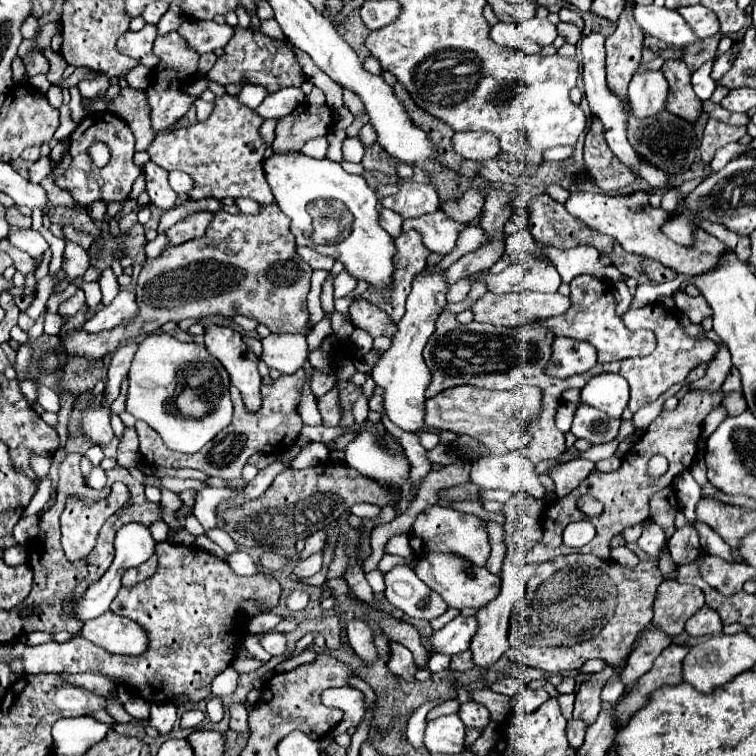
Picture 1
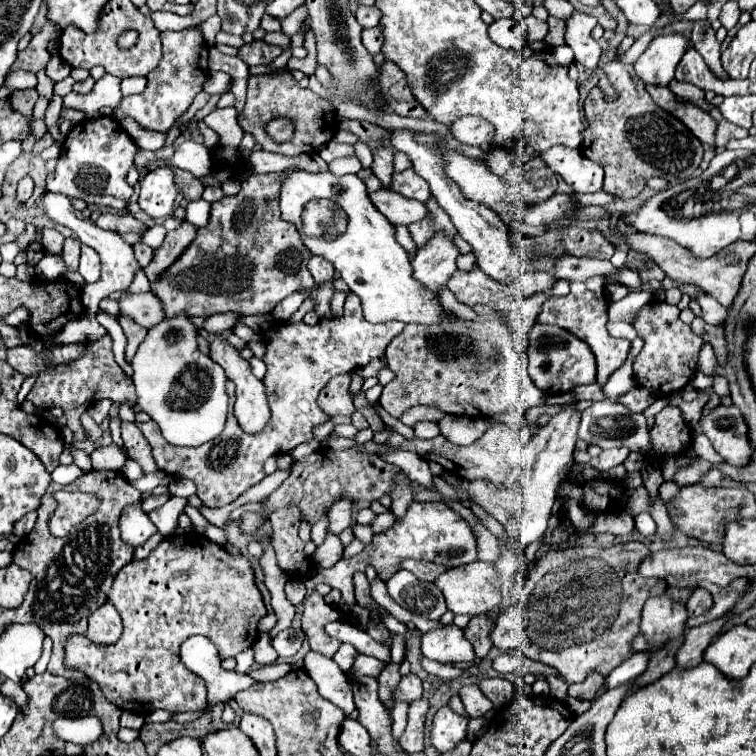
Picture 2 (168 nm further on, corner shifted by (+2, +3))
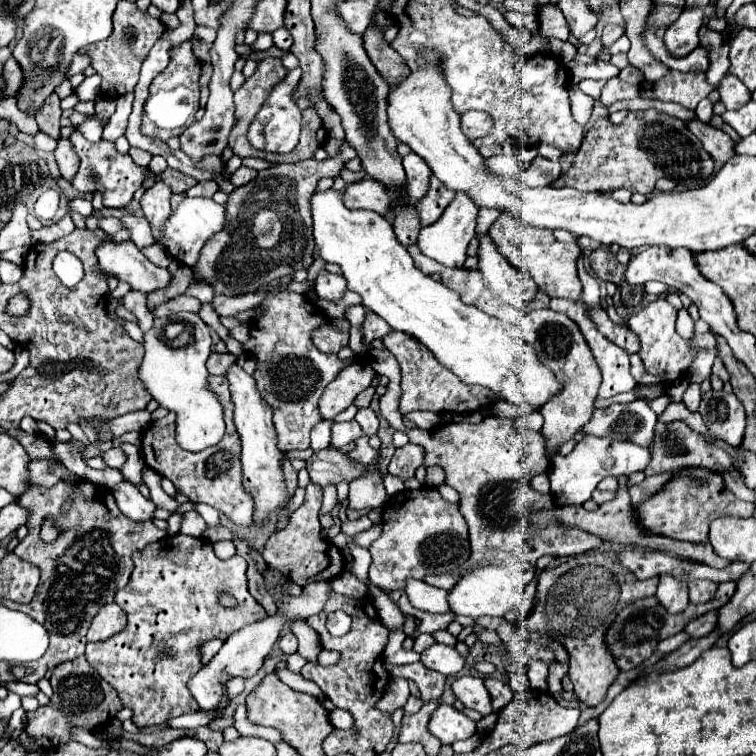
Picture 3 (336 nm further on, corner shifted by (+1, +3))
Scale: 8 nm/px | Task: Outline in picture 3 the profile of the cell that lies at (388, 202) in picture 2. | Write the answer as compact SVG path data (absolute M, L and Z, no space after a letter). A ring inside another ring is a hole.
M365 176L363 180L345 186L343 204L349 210L363 208L363 210L373 210L373 212L377 212L381 216L387 216L389 206L391 206L391 198L389 198L387 190L379 182Z

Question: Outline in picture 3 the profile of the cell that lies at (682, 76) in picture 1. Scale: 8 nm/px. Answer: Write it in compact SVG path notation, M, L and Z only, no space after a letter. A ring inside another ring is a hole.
M693 120L687 126L703 142L703 148L715 158L717 164L725 164L729 158L735 156L735 142L723 130L703 124L701 120Z

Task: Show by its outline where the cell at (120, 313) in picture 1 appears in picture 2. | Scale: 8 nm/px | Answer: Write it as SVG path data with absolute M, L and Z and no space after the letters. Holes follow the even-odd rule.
M124 292L118 304L120 304L120 316L128 316L132 322L136 322L146 330L156 326L164 318L160 300L152 296L152 292L146 292L146 294Z

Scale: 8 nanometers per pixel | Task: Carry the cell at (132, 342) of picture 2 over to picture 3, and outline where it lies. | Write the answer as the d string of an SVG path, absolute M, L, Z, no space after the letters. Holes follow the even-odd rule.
M131 290L123 296L123 306L131 310L139 318L139 328L145 332L153 324L153 316L147 310L147 294L141 294L137 290Z

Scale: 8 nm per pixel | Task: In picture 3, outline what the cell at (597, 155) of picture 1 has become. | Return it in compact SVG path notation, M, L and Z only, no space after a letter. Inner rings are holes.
M637 110L637 112L629 112L619 126L613 126L609 120L597 120L593 128L587 132L587 136L583 138L583 144L579 152L575 154L571 168L549 186L553 188L569 186L583 192L613 192L619 188L627 188L631 192L651 194L659 178L671 178L683 188L699 188L699 186L705 186L713 174L715 174L713 158L705 152L701 142L689 132L683 120L671 118L663 112L653 112L649 116L647 110Z

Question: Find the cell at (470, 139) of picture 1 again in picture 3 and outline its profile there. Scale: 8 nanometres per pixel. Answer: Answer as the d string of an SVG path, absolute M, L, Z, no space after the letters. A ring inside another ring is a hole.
M469 110L465 114L461 114L461 130L467 138L483 138L491 132L491 118L487 112L481 110Z

